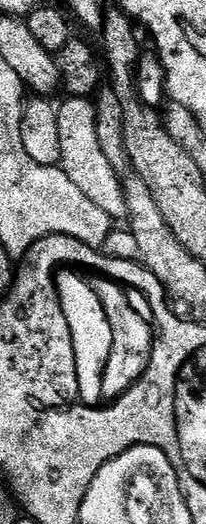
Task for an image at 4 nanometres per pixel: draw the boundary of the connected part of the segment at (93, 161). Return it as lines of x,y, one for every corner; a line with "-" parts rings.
70,96
69,101
59,105
57,109
57,122
59,123
59,151
61,160
59,168
65,172
67,179
95,203
95,207
107,211
107,215
114,219
124,218
125,211
125,187
119,170
111,167
111,159
103,153
103,147
99,145
97,134
97,106
90,98

